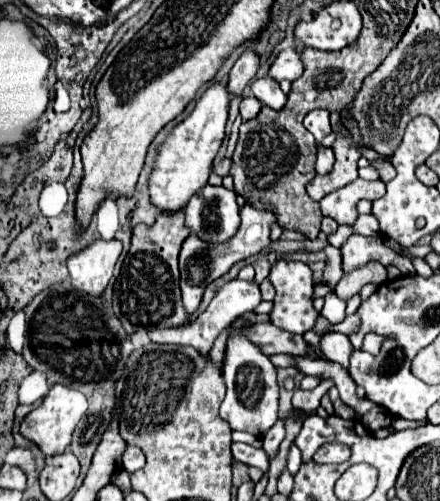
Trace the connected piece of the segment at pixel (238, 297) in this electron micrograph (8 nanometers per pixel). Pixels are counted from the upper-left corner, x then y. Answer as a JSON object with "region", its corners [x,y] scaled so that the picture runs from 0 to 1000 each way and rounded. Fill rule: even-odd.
{"region":[[[536,555],[536,559],[509,567],[509,571],[495,579],[495,587],[486,591],[486,599],[482,599],[477,611],[468,615],[468,623],[455,627],[455,631],[445,635],[445,643],[436,643],[432,651],[414,651],[414,655],[395,655],[395,659],[359,659],[359,655],[350,655],[350,659],[341,659],[336,667],[341,667],[341,679],[355,683],[355,687],[432,687],[432,691],[441,691],[450,703],[473,707],[477,695],[482,695],[482,687],[486,687],[486,679],[495,675],[495,667],[500,667],[509,655],[518,655],[541,631],[550,631],[550,627],[559,627],[559,623],[573,623],[591,603],[595,603],[595,595],[591,595],[586,563],[582,563],[582,559],[555,563],[555,559],[541,559],[541,555]]]}

